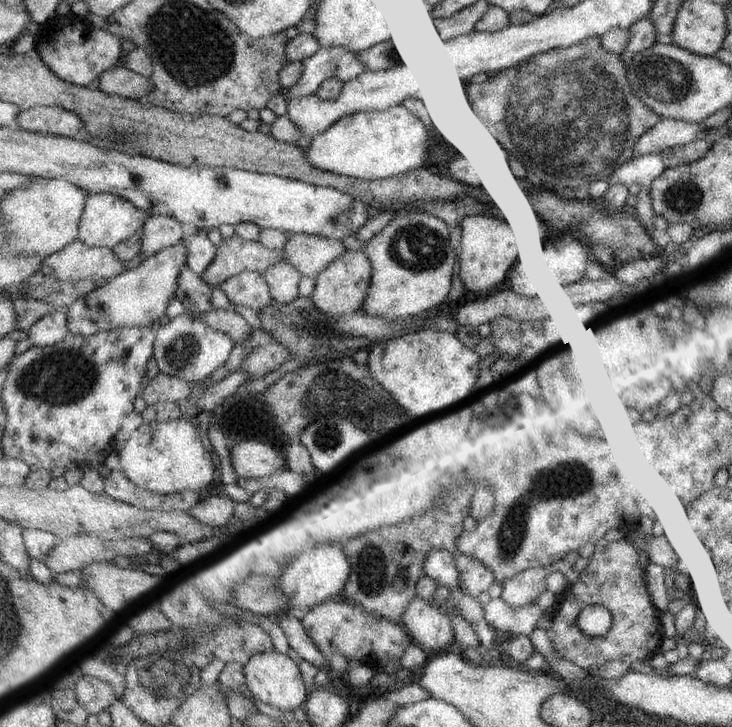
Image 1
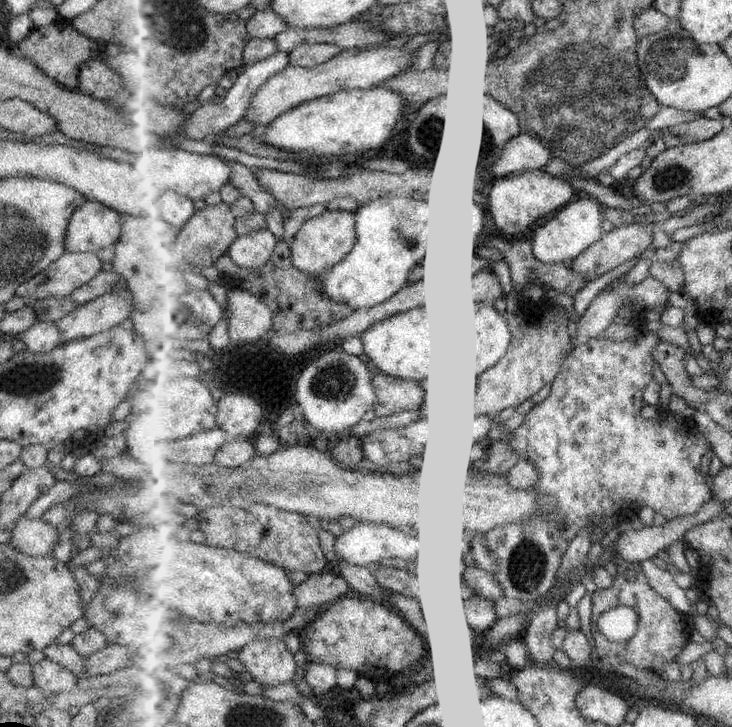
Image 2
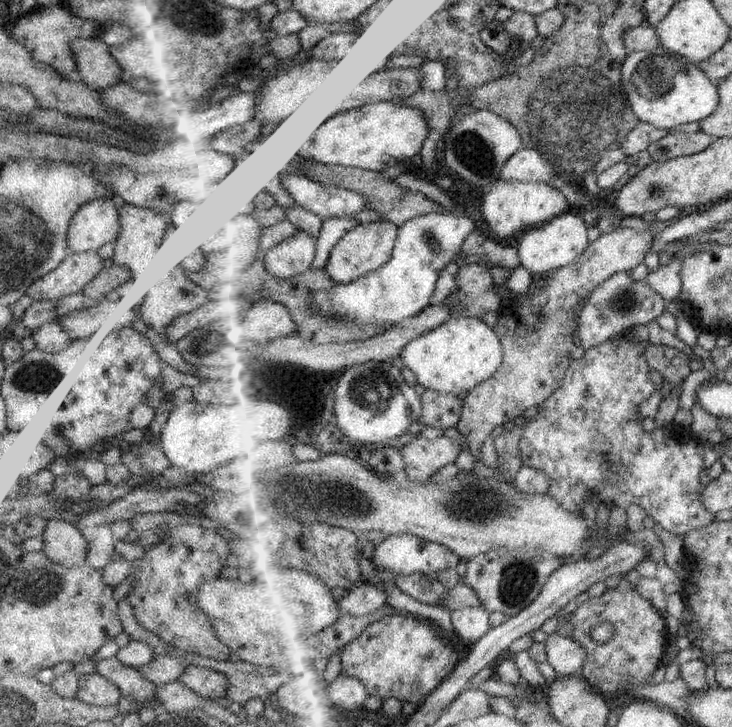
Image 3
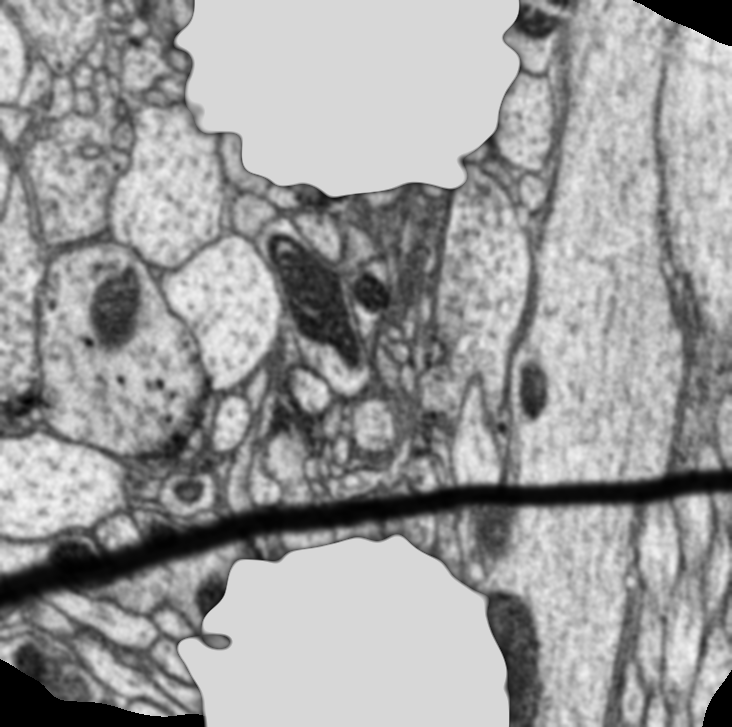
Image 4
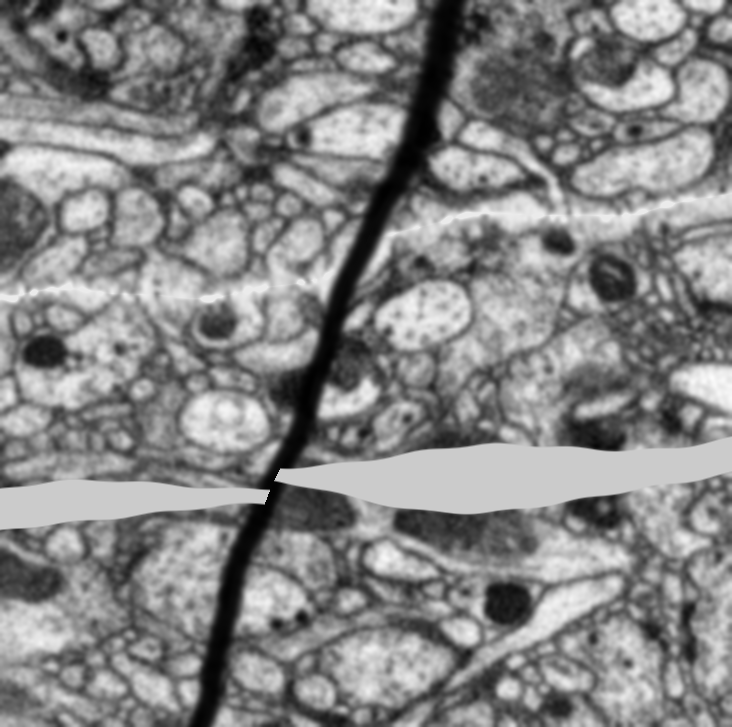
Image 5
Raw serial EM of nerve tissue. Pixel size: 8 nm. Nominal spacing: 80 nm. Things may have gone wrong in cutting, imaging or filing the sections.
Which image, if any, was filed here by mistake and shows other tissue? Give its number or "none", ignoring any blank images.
4

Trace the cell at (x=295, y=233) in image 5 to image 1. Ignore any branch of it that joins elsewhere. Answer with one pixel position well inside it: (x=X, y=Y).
(x=250, y=289)

